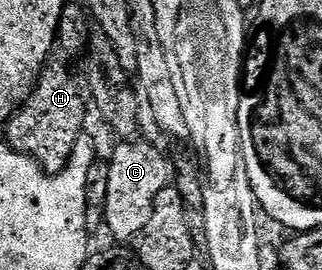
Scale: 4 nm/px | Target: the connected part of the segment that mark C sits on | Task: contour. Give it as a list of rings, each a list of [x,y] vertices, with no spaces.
[[[123,140],[118,144],[107,170],[107,226],[113,237],[127,244],[138,238],[145,224],[149,224],[157,196],[172,181],[173,169],[168,155],[144,140]]]

